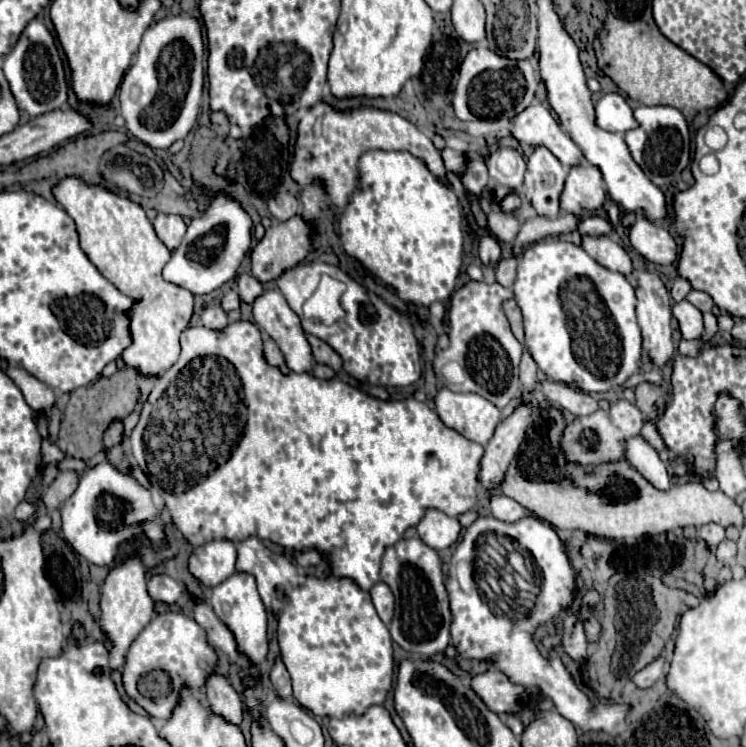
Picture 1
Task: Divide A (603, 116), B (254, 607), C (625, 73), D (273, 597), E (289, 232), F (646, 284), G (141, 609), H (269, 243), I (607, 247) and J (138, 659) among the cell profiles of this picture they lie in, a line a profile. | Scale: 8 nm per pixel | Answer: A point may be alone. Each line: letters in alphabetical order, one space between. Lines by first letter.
A
B
C
D
E H
F
G
I
J

